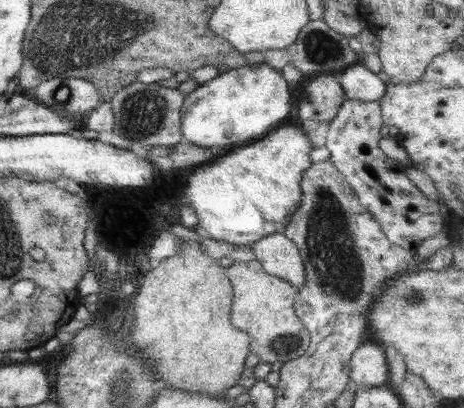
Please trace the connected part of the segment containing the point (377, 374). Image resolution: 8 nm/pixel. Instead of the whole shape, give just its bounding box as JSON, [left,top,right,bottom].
[350,341,388,388]

